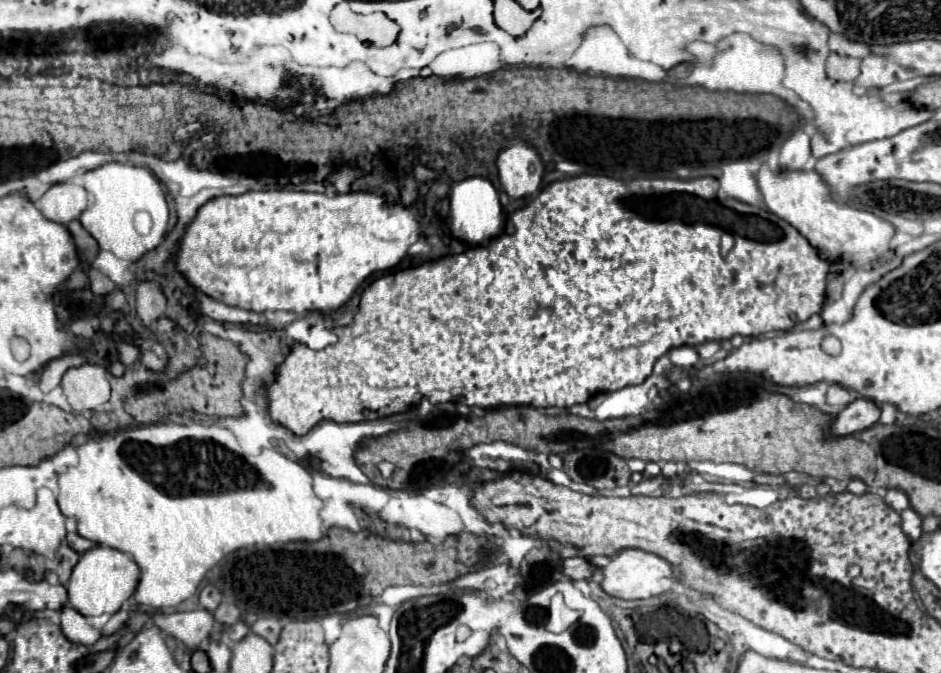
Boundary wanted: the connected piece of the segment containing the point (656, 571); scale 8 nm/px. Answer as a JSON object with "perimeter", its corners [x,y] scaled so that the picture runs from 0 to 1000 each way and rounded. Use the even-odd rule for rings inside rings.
{"perimeter":[[[663,814],[657,823],[652,823],[648,829],[648,835],[640,844],[635,844],[635,850],[640,853],[638,871],[644,883],[661,889],[661,892],[678,892],[678,889],[689,889],[689,886],[699,886],[708,877],[714,874],[716,868],[716,847],[712,844],[712,838],[708,838],[708,832],[704,832],[701,826],[676,817],[676,814]]]}

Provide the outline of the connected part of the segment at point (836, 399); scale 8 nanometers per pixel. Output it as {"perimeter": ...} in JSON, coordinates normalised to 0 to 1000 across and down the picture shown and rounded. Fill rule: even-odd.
{"perimeter":[[[884,571],[882,577],[880,577],[880,588],[878,588],[878,597],[880,600],[903,600],[908,594],[908,588],[905,588],[905,582],[901,579],[901,577],[897,577],[897,574],[893,574],[893,571]]]}

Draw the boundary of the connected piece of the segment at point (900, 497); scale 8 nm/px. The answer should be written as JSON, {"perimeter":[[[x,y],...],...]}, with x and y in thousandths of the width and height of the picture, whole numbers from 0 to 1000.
{"perimeter":[[[944,728],[944,734],[942,734],[942,749],[944,749],[946,755],[950,755],[952,761],[959,761],[959,758],[963,758],[963,755],[967,752],[965,737],[963,737],[961,731],[956,731],[956,728]]]}

